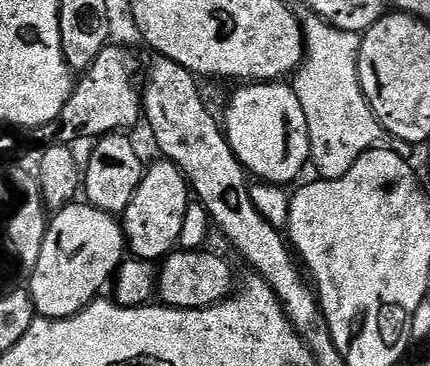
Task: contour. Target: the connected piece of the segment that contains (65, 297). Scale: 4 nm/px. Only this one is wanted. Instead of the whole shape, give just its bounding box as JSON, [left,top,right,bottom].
[27,201,127,319]

